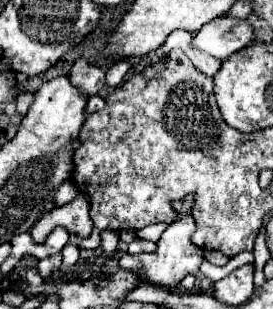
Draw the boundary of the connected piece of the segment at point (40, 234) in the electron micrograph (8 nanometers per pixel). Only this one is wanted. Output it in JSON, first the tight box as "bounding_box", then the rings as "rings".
{"bounding_box":[31,192,91,244],"rings":[[[79,192],[75,200],[43,214],[41,220],[31,228],[35,242],[39,242],[39,244],[45,242],[45,238],[51,234],[51,230],[55,226],[65,226],[69,230],[69,234],[77,234],[81,238],[89,236],[91,234],[91,218],[89,218],[87,196],[83,196]]]}

